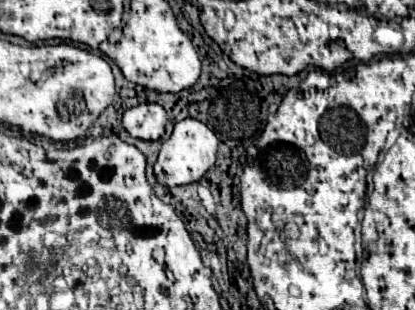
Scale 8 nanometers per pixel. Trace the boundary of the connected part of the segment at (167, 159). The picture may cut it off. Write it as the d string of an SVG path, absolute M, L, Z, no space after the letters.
M196 119L178 121L174 125L172 137L162 143L162 149L158 153L158 161L154 163L156 181L166 187L196 183L216 163L216 151L218 151L218 139L212 129L208 129L204 123L200 123Z

